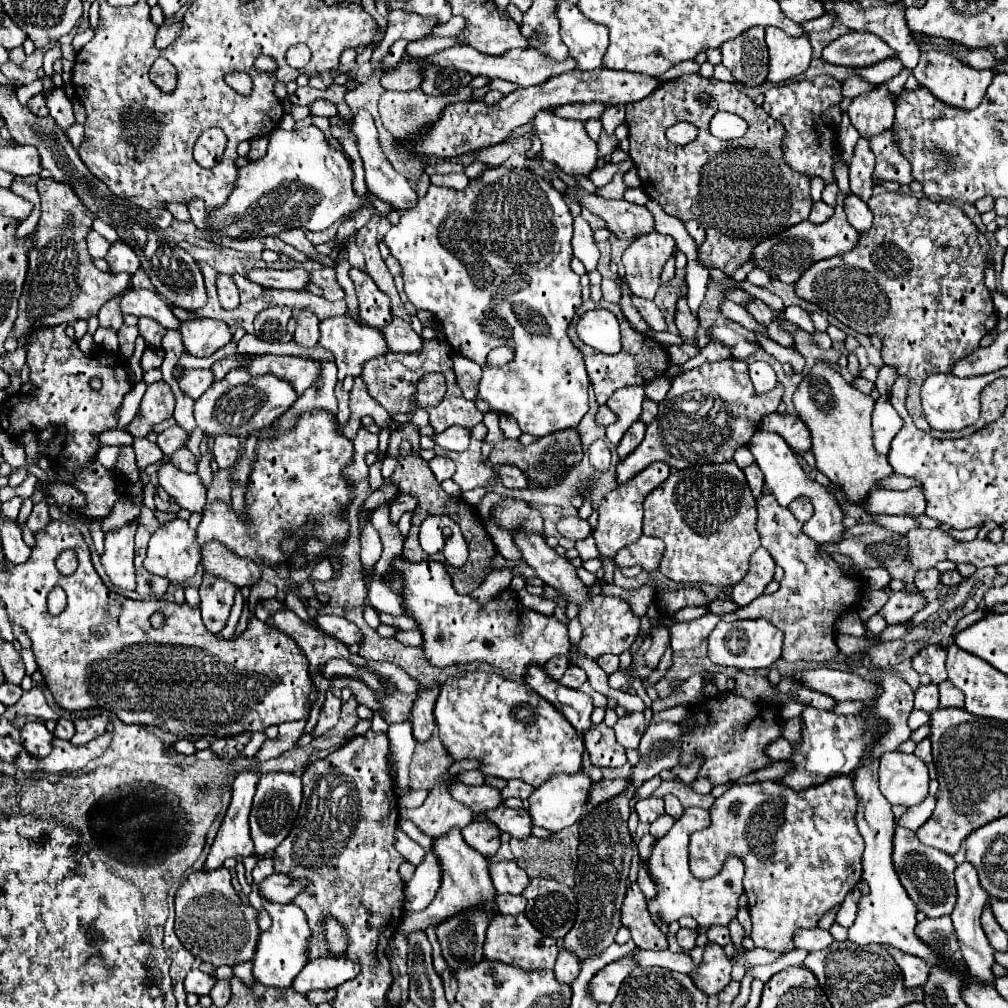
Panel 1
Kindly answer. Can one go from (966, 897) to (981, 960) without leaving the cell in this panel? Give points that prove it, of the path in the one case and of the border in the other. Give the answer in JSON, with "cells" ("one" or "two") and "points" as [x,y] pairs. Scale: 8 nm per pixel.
{"cells":"one","points":[[963,908],[976,945],[985,955]]}

